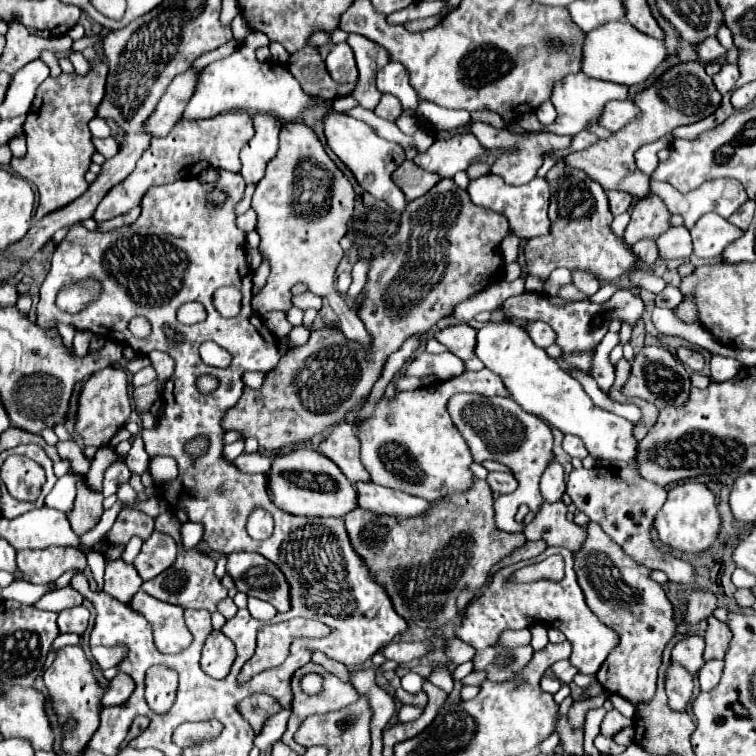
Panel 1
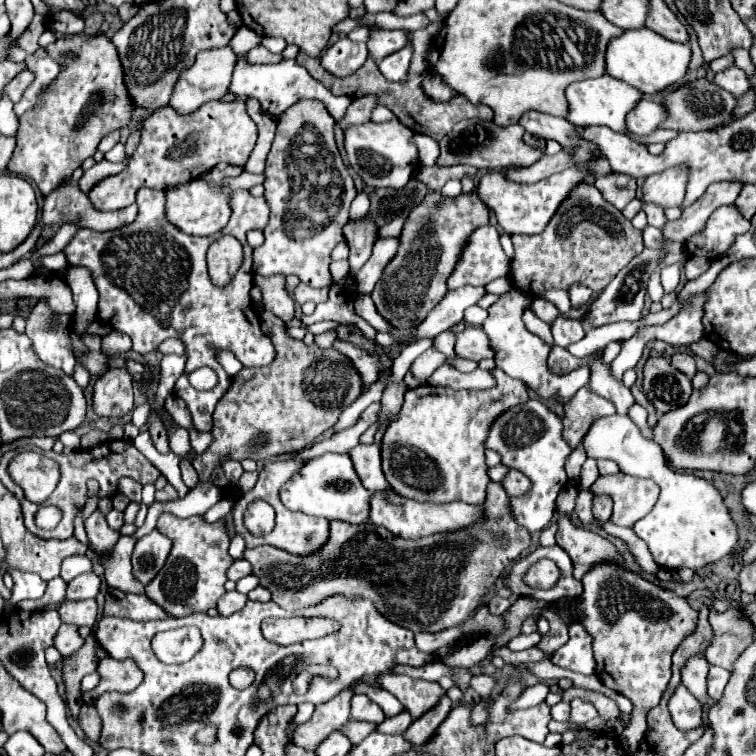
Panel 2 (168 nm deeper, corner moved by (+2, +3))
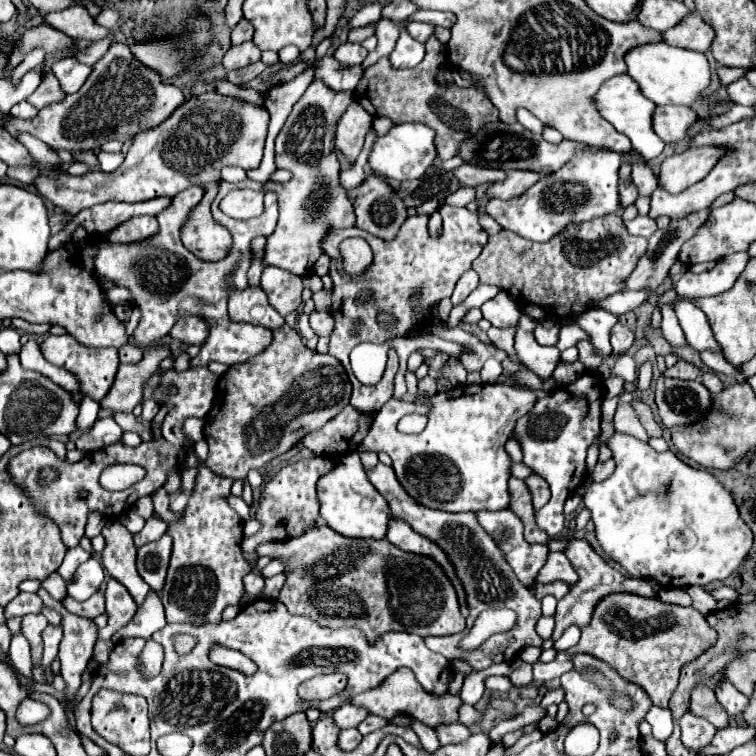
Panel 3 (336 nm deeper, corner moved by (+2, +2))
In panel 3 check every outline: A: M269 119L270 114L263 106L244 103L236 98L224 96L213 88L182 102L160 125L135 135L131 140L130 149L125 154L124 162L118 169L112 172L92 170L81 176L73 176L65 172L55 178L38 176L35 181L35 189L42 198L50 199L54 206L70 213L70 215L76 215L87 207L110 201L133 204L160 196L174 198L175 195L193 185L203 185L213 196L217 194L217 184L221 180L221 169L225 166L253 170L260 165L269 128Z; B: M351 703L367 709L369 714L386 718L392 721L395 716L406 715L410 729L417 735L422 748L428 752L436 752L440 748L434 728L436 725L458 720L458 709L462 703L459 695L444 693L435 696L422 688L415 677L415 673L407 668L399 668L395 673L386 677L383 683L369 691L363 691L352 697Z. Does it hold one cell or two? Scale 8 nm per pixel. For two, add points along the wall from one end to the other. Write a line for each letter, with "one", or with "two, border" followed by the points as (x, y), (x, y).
A: one
B: two, border (408, 717), (413, 716), (433, 728)

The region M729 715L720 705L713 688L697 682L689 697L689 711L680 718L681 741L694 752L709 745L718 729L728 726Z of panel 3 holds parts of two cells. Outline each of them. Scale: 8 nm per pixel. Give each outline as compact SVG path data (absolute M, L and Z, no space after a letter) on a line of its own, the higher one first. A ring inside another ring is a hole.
M697 682L691 690L689 710L697 716L704 717L716 727L716 730L728 726L729 715L720 705L713 688L708 688L707 685L700 684L700 682Z
M690 710L682 715L679 725L683 745L694 752L709 745L717 731L712 723Z

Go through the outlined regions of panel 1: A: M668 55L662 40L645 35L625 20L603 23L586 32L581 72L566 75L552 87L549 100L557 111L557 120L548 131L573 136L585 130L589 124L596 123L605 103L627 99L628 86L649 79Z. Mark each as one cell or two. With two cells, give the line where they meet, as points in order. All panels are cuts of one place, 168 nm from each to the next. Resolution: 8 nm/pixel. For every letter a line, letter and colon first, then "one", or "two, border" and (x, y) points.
A: two, border (580, 72), (587, 76), (610, 80), (627, 86)

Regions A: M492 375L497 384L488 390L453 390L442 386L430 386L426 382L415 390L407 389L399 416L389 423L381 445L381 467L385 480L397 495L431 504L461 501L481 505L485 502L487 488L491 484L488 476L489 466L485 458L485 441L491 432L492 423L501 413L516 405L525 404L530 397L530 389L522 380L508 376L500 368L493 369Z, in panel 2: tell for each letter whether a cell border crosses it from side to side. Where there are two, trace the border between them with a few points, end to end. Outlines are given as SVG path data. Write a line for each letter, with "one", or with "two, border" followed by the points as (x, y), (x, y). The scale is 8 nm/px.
A: one

